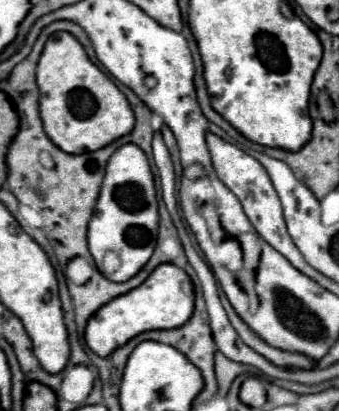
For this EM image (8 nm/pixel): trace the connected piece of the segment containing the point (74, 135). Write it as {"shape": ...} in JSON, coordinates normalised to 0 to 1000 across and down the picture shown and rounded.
{"shape":[[[198,75],[156,80],[115,139],[109,158],[115,207],[115,270],[133,324],[192,372],[286,367],[327,343],[375,328],[398,285],[345,207],[263,148],[245,109]]]}

